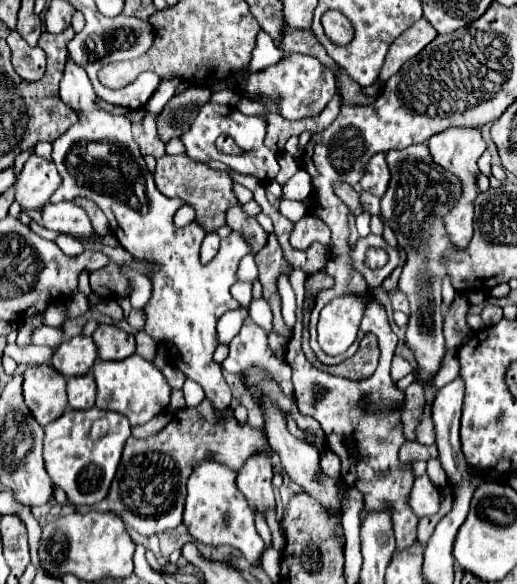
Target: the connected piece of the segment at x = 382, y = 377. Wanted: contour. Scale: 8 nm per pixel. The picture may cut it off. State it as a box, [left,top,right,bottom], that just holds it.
[286,271,418,549]

